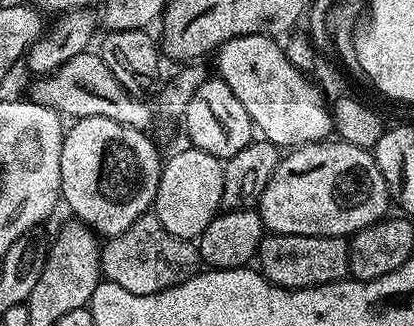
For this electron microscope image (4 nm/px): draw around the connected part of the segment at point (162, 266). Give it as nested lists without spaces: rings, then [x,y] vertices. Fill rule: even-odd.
[[[148,213],[137,217],[129,229],[120,235],[112,235],[102,244],[99,256],[99,270],[102,278],[113,285],[121,285],[121,289],[129,289],[129,293],[134,295],[156,295],[170,287],[181,285],[190,275],[196,274],[200,270],[201,260],[199,248],[190,239],[173,237],[165,225],[153,213]]]

